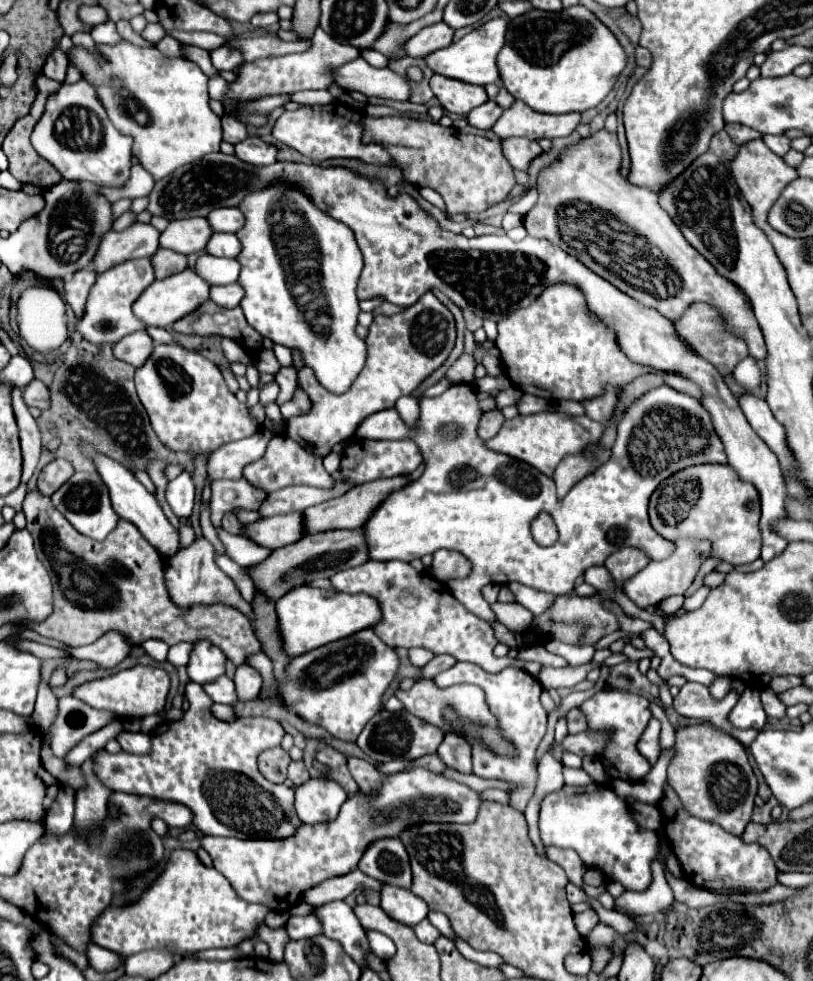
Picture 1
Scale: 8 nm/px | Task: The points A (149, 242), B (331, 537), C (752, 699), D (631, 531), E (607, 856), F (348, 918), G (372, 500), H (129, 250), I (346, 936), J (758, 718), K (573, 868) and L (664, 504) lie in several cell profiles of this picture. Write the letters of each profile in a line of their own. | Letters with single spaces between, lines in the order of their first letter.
A H
B
C J
D
E
F I
G
K
L

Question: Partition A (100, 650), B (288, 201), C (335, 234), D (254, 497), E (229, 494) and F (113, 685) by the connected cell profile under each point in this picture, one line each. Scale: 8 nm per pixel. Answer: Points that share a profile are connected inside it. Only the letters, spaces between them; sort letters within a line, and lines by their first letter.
A
B C
D E
F

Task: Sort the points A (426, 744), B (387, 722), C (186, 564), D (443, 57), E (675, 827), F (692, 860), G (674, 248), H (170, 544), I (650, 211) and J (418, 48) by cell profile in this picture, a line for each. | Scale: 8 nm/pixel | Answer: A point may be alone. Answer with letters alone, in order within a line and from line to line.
A B
C
D
E F
G I
H
J

